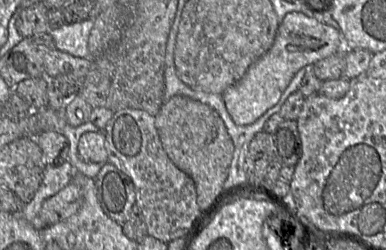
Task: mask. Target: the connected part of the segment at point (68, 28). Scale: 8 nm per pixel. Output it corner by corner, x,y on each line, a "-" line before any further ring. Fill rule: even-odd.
88,18
81,22
64,24
57,29
49,30
55,49
75,57
90,59
88,40
93,25
94,18

